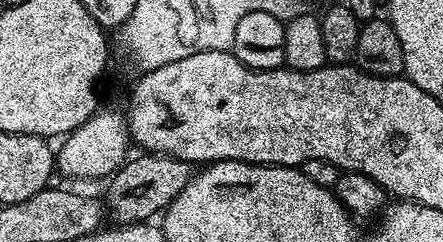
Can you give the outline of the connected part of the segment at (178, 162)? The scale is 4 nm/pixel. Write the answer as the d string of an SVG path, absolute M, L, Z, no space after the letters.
M138 154L109 177L110 189L104 195L104 204L111 217L118 219L119 225L141 224L166 211L167 206L188 186L192 175L192 165L188 160L165 154Z

